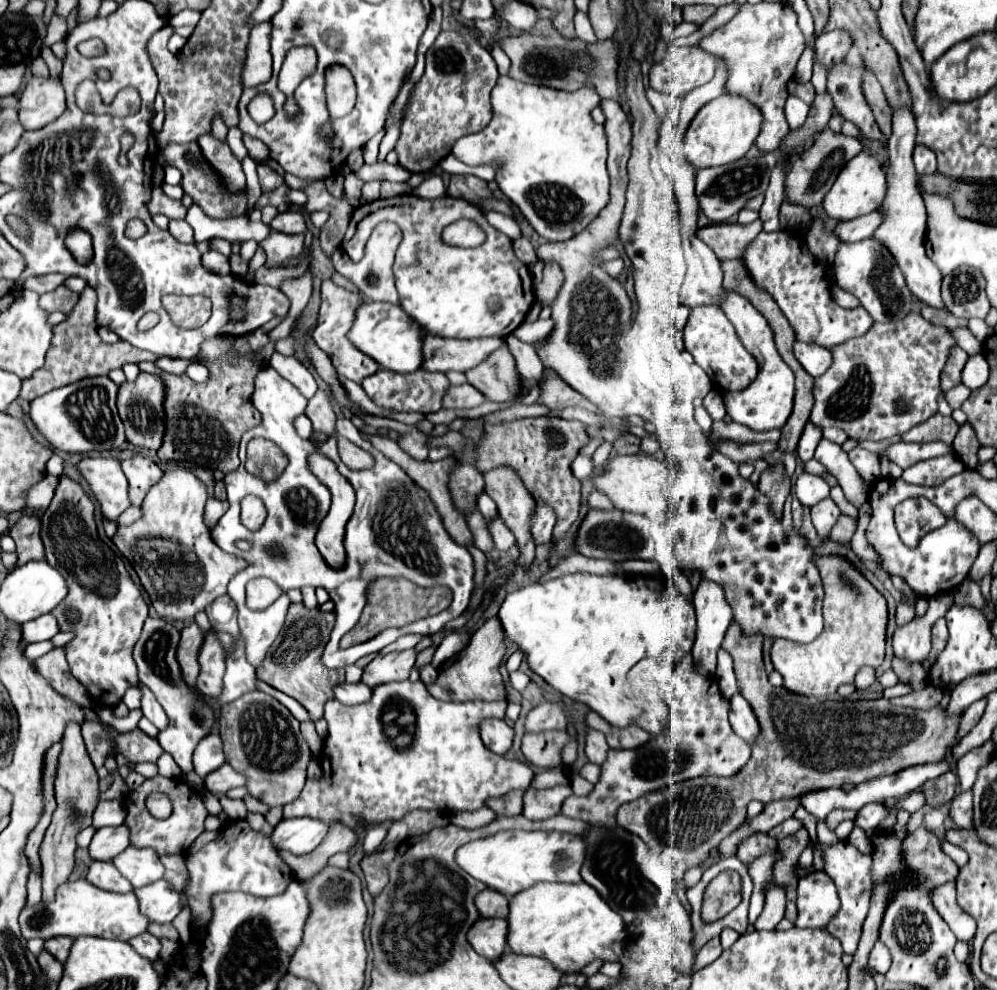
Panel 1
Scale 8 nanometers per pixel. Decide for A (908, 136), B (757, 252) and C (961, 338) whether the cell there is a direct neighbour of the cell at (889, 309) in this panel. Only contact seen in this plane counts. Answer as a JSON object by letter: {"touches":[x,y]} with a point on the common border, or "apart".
{"A":{"touches":[898,267]},"B":{"touches":[868,312]},"C":"apart"}

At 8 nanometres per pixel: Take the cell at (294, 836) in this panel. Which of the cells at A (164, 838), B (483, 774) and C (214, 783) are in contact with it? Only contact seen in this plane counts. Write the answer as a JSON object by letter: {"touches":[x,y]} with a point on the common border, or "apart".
{"A":"apart","B":{"touches":[308,817]},"C":"apart"}

